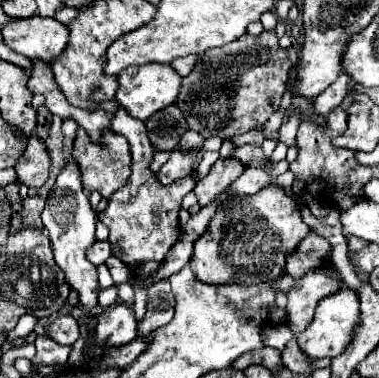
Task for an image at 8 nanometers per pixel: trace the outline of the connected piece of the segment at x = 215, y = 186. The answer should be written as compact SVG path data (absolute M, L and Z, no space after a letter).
M218 159L210 167L208 175L200 183L196 183L194 193L198 197L200 207L206 207L218 193L226 191L242 175L242 171L244 167L238 159Z

